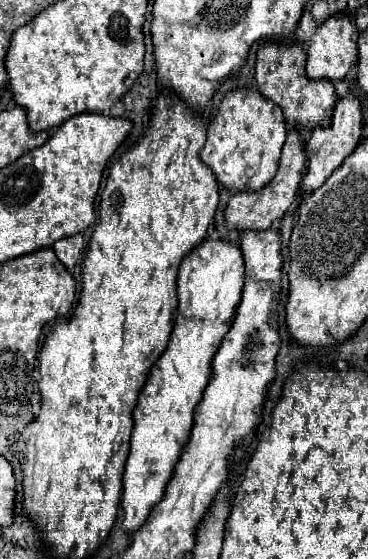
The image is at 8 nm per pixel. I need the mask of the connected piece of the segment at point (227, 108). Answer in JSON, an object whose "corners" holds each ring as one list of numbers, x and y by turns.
{"corners":[[231,90,223,96,217,116,209,122,201,160,229,192,255,192,273,180,285,144,287,124,281,108,253,90]]}

